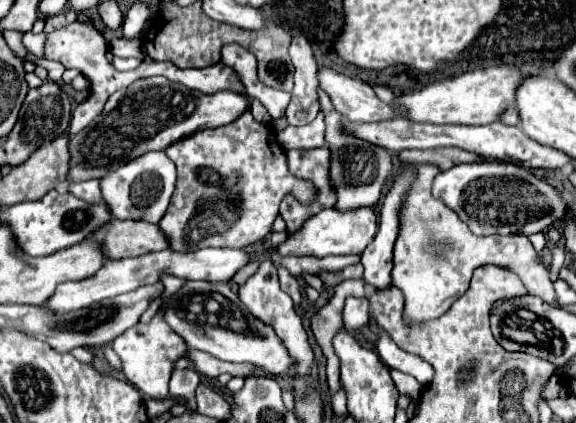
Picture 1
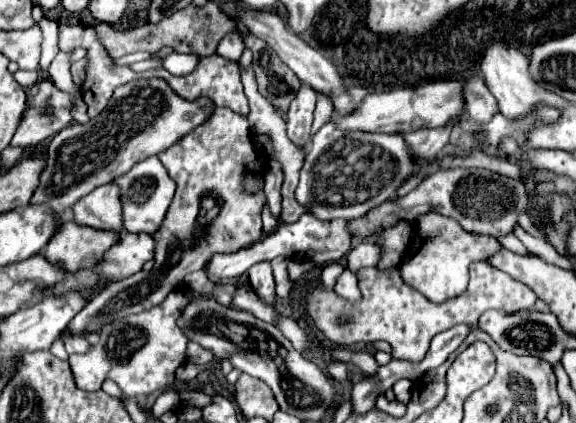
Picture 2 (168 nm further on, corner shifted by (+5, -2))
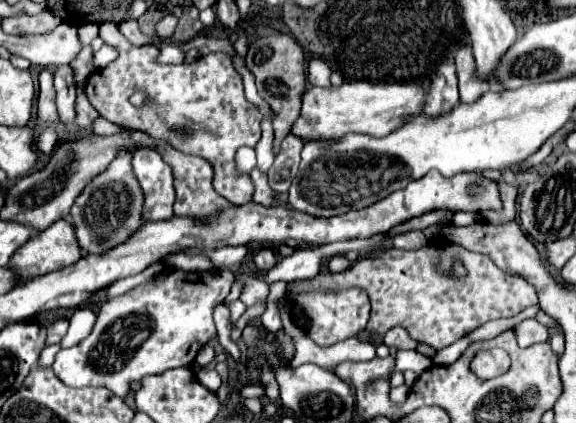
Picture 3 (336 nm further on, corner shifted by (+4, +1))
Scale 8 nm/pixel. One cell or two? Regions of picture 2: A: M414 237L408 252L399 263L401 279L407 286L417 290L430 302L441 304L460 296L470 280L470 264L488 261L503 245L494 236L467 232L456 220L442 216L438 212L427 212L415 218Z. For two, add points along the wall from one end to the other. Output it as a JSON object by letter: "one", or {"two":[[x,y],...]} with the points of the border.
{"A":"one"}

